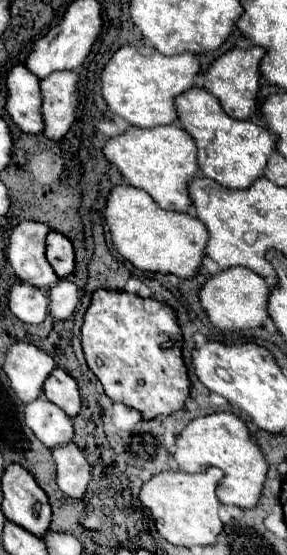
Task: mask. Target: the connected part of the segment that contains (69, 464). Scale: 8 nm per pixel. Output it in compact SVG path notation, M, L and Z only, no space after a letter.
M70 442L70 444L62 444L60 448L52 448L52 456L56 460L56 482L58 482L58 488L70 496L70 498L82 498L84 492L86 492L86 486L90 482L90 466L88 466L88 460L84 458L84 454L80 452L80 448Z

